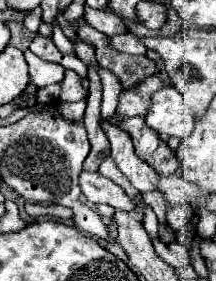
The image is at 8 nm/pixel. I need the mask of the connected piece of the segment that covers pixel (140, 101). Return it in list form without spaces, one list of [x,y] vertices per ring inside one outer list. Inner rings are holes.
[[[148,76],[146,80],[134,84],[132,88],[124,88],[118,96],[118,122],[124,122],[130,116],[144,116],[148,110],[148,102],[152,92],[160,90],[160,78],[158,76]]]

